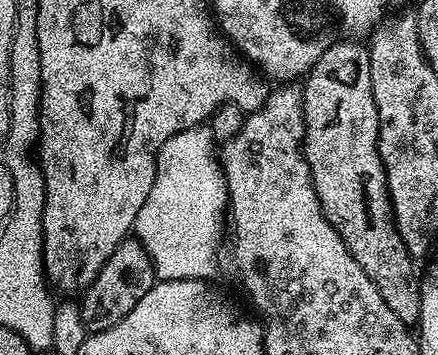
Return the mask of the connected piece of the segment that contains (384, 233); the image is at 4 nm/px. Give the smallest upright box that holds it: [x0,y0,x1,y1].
[302,39,422,326]

